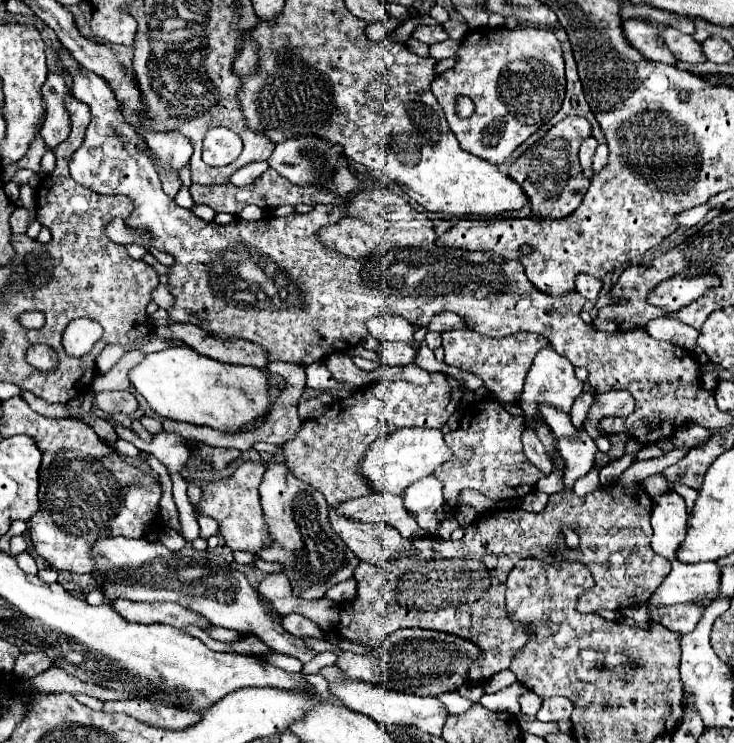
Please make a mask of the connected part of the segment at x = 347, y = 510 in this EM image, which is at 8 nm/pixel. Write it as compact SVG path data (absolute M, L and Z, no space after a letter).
M363 495L357 499L347 499L343 503L339 503L335 507L335 511L347 519L353 521L361 521L361 523L379 523L379 525L389 525L395 527L405 539L413 540L428 536L427 532L417 527L417 523L413 523L413 519L409 519L409 515L405 515L405 507L401 503L401 499L397 499L397 495Z

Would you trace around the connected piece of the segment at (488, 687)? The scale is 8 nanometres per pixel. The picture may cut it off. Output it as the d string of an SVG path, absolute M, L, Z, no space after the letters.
M505 669L505 671L497 673L497 675L493 675L491 683L485 683L485 693L495 693L495 691L499 691L499 689L503 689L503 687L513 685L515 681L517 681L517 679L515 679L515 675L513 675L509 669Z

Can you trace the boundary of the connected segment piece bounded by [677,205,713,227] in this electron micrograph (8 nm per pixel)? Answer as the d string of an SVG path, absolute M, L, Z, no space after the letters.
M701 205L701 207L693 207L693 209L689 209L689 211L685 211L685 213L681 213L679 217L677 217L677 223L681 225L681 227L693 227L693 225L697 225L709 211L711 211L713 207L711 205Z

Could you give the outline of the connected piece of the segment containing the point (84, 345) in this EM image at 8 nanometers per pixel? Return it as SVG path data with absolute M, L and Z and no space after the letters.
M78 318L69 323L63 335L63 347L72 357L90 353L103 336L103 327L89 318Z

